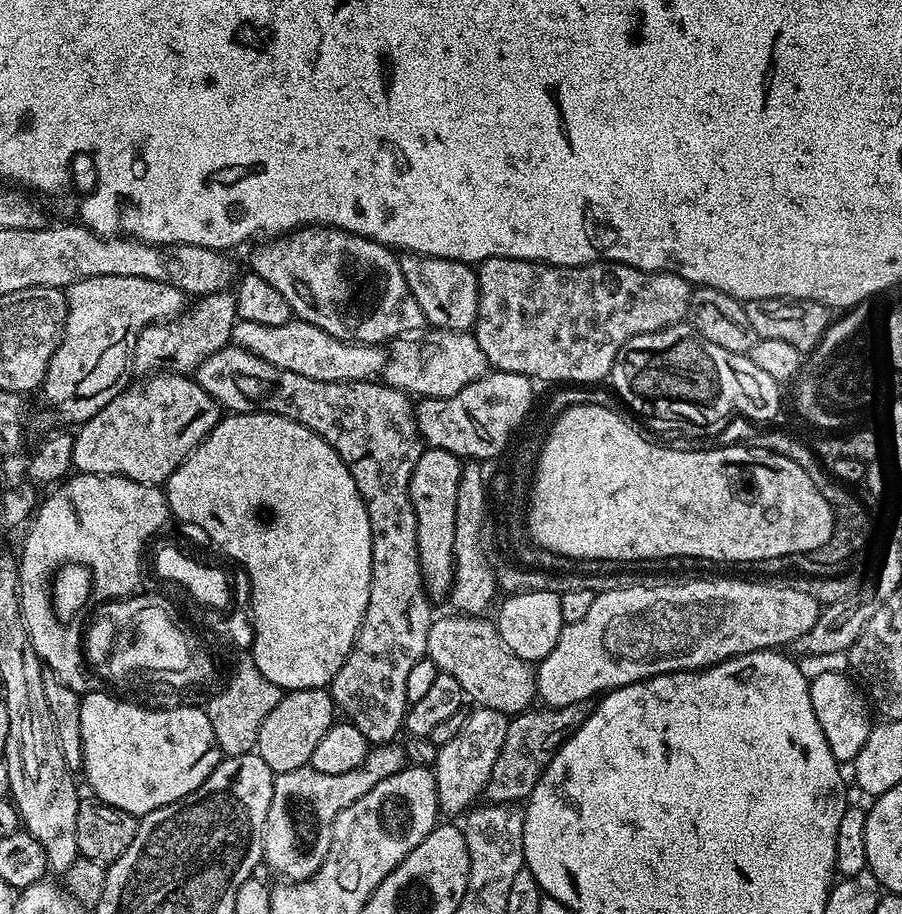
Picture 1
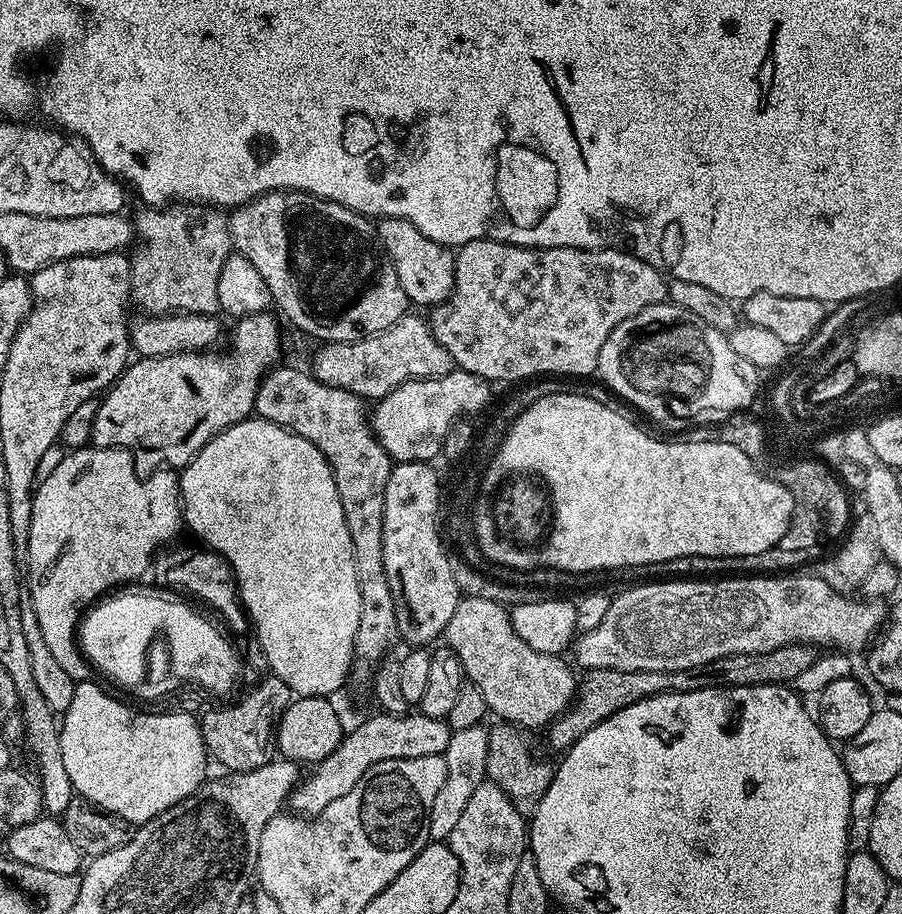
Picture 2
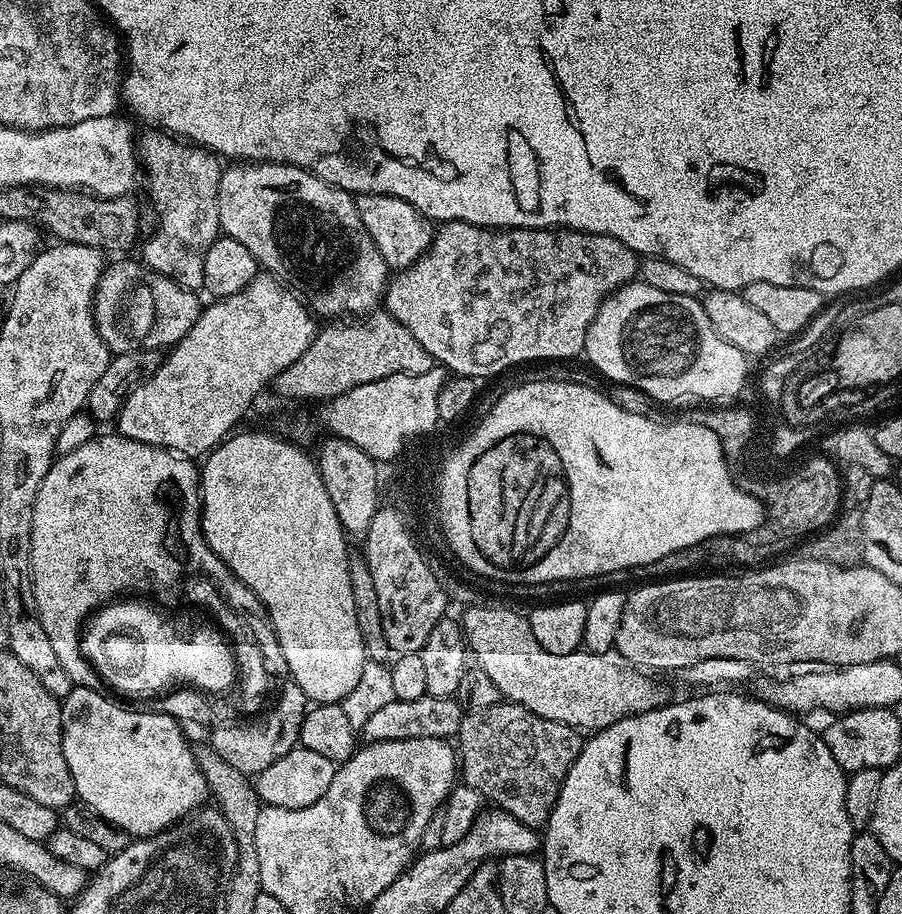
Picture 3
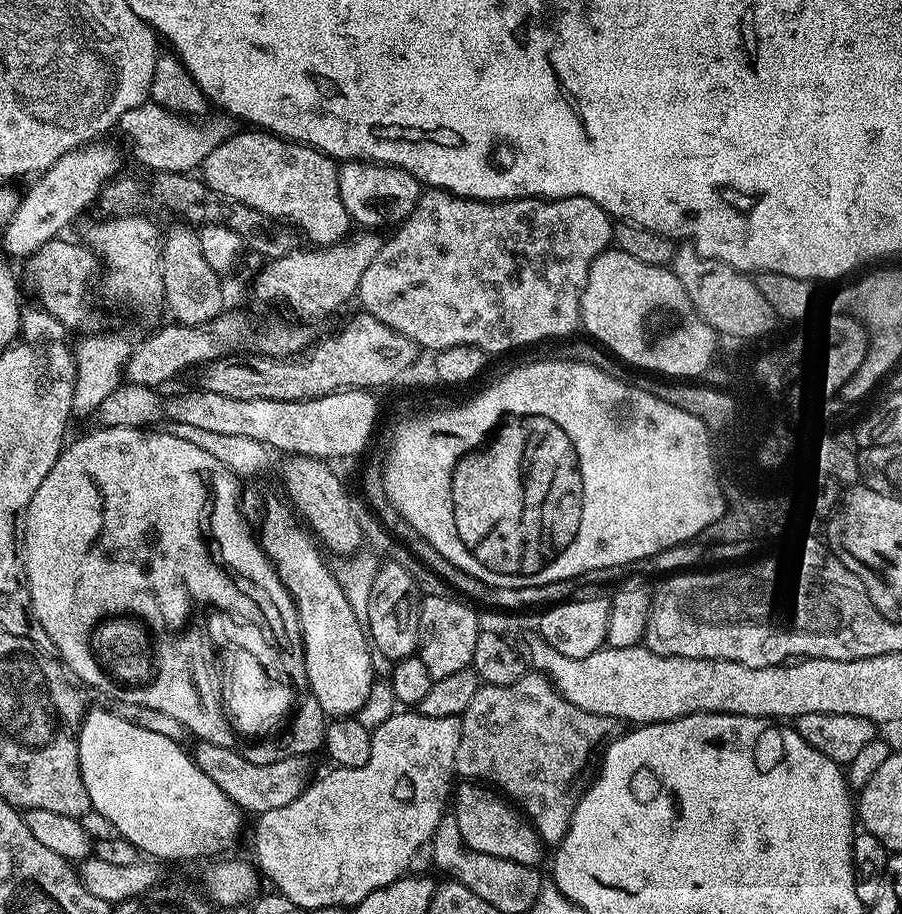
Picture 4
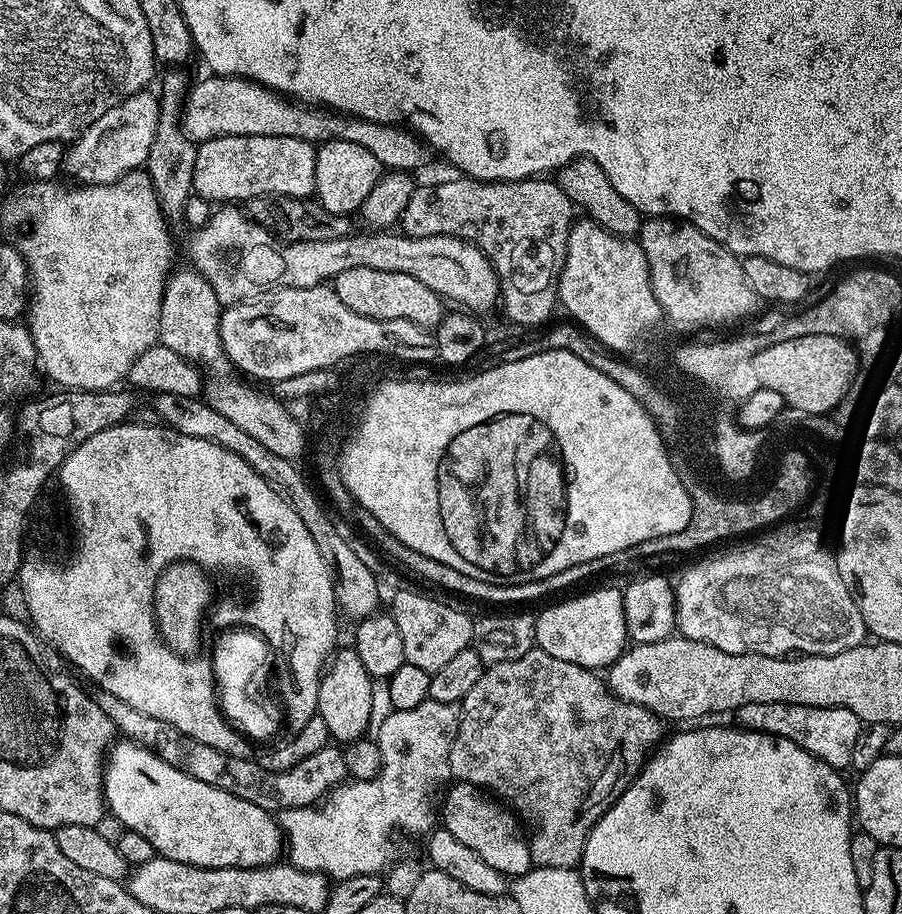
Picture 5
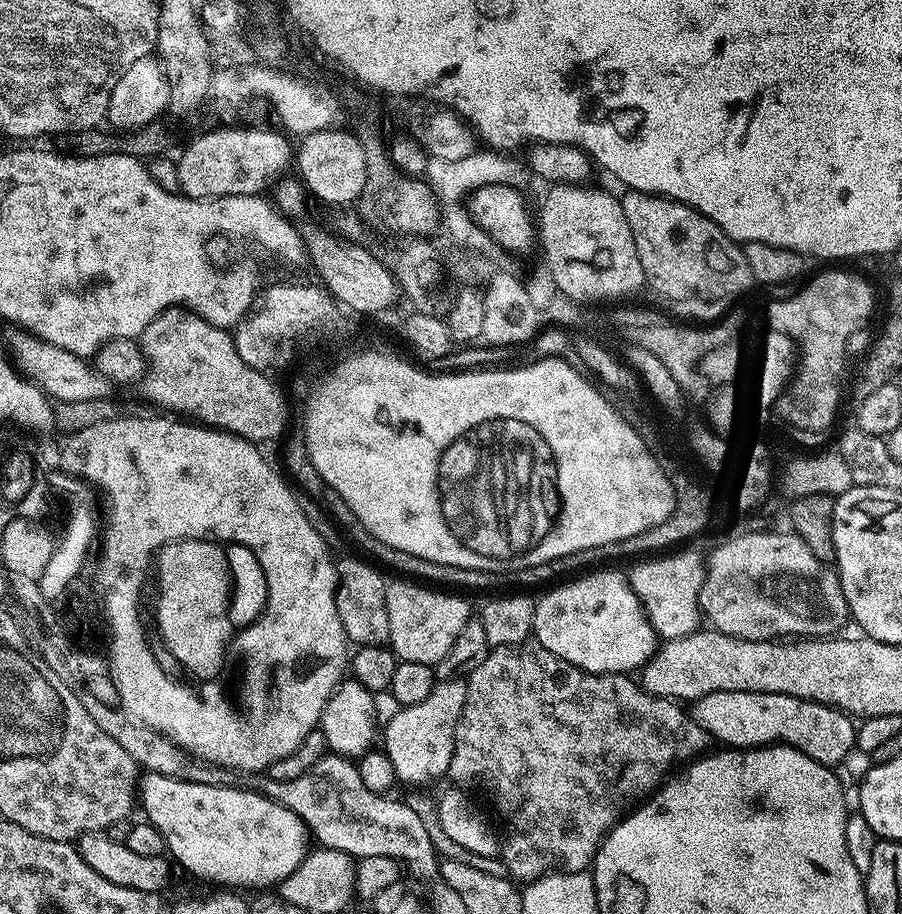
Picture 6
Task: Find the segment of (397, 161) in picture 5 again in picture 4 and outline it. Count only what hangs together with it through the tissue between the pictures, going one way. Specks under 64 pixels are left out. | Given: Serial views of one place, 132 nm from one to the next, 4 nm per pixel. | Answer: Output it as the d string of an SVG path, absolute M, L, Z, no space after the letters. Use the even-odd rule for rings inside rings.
M145 102L126 110L118 125L118 132L128 139L132 156L144 168L153 168L153 173L183 172L191 173L203 165L204 160L219 144L234 135L231 119L208 120L205 124L191 124L191 119L183 115L167 112L162 106Z

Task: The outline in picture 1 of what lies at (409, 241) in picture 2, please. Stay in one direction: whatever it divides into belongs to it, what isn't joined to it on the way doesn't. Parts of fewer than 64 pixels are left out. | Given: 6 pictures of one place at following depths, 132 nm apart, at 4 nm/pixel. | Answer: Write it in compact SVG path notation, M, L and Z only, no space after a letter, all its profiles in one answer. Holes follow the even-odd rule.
M410 252L399 257L406 286L414 294L414 302L422 306L425 321L433 329L446 332L467 332L476 323L476 313L480 311L480 281L473 265L457 260L443 260L433 256L419 256Z

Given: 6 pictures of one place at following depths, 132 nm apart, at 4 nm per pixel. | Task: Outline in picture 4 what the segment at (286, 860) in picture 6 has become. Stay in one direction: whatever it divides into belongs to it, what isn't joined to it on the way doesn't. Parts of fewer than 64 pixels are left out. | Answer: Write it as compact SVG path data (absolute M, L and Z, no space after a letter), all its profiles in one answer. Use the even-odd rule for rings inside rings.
M89 707L85 711L76 741L80 773L82 782L86 782L86 794L90 794L91 811L102 814L102 818L110 818L117 833L130 841L145 857L159 862L212 856L230 847L239 838L240 809L230 798L226 798L226 794L222 794L222 790L218 790L218 786L214 786L214 782L210 782L210 778L206 778L206 774L202 774L183 743L142 730L107 707Z

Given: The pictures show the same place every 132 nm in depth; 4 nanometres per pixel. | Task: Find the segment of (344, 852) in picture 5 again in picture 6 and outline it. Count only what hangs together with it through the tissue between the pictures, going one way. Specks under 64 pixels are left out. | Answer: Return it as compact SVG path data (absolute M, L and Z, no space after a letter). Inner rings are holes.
M453 678L451 680L441 680L436 683L434 690L430 690L429 696L418 706L400 708L392 716L392 721L382 728L382 748L388 753L390 762L394 762L397 781L408 784L418 784L426 780L436 780L443 777L450 766L450 758L454 754L454 738L456 737L456 727L462 714L462 706L466 706L467 683L463 679Z

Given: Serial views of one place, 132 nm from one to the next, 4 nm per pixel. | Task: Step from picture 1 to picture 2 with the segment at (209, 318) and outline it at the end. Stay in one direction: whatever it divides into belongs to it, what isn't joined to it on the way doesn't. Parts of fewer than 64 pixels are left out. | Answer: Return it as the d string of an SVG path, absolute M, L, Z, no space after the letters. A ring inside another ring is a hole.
M173 202L167 206L148 206L143 209L145 212L140 212L137 216L134 216L134 232L135 235L138 237L138 244L140 240L140 249L137 250L136 253L131 253L130 259L132 261L132 290L130 293L131 299L134 301L135 307L136 304L143 310L145 313L151 314L153 316L162 316L165 314L175 314L177 312L193 312L196 316L210 316L220 312L220 303L218 302L218 276L222 274L222 264L226 262L226 258L230 255L233 255L234 249L232 246L232 235L230 234L230 230L228 229L228 216L225 215L221 209L215 206L209 206L207 204L201 204L199 202Z

